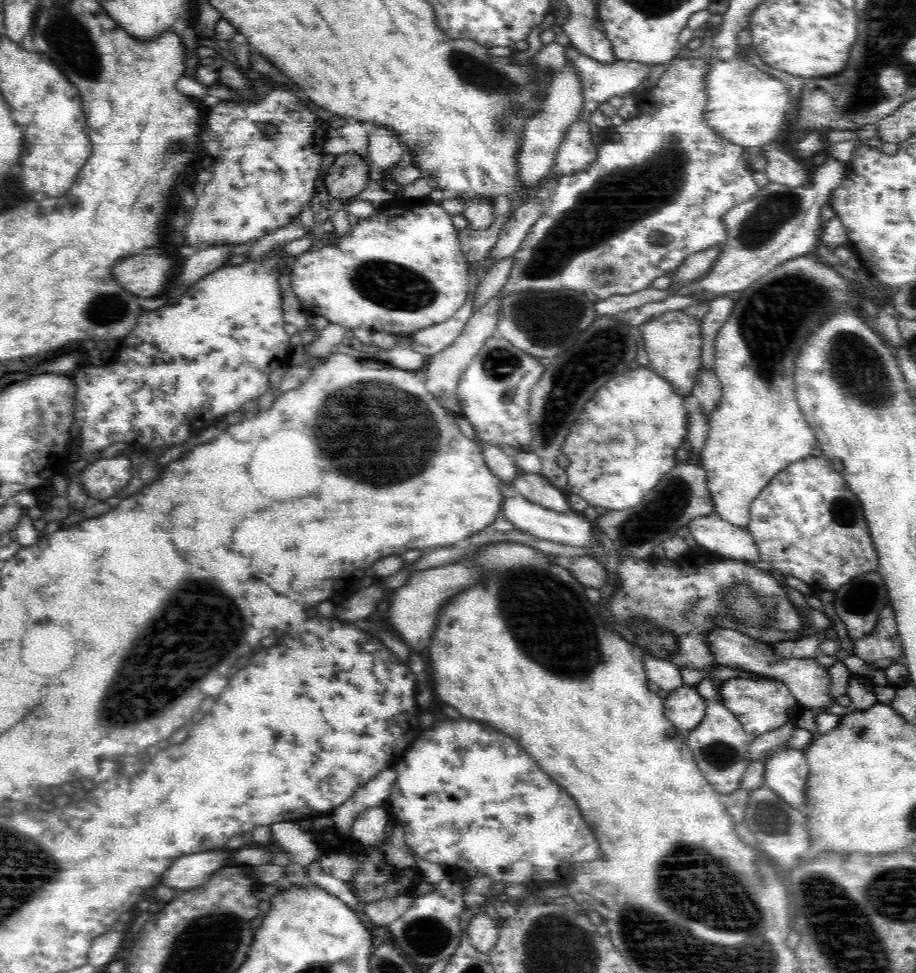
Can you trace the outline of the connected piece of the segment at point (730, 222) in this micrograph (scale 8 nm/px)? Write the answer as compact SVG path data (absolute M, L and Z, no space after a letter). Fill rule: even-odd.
M827 156L825 162L812 172L812 178L806 180L808 184L805 183L802 187L789 188L770 182L765 188L760 188L750 200L736 204L722 216L728 236L721 243L719 260L714 262L705 277L682 285L673 293L648 286L646 290L634 294L610 296L594 303L597 314L614 317L623 310L666 300L668 296L696 296L704 292L730 295L730 292L750 288L750 284L772 272L780 262L812 253L820 242L820 226L827 213L830 194L844 183L847 167L848 164Z

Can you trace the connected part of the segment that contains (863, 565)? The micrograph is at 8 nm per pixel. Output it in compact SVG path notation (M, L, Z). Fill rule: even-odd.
M806 456L806 458L788 464L782 472L778 472L776 476L773 476L772 480L770 480L770 484L768 484L768 486L766 486L766 488L756 496L752 503L748 529L758 545L761 560L772 564L773 568L779 572L781 578L786 575L795 576L796 578L800 578L800 580L806 582L806 584L808 584L813 590L818 590L818 592L820 590L836 592L842 584L850 582L852 578L856 578L856 576L862 575L866 572L879 570L879 556L876 552L875 546L873 545L873 540L869 533L867 520L865 519L860 499L850 490L844 477L840 476L840 473L836 471L836 469L823 456Z

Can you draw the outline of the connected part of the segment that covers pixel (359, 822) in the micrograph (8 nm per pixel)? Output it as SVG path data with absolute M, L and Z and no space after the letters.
M382 806L364 809L352 823L349 835L364 846L372 846L386 840L386 824L390 817Z

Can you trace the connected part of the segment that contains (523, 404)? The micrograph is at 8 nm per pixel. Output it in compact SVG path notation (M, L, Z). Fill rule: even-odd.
M495 335L484 341L482 348L464 369L456 385L456 396L461 406L461 415L473 425L478 442L484 441L484 443L498 446L508 444L515 449L522 449L529 444L532 438L531 420L527 420L530 389L542 376L544 369L536 357L520 350L504 337Z

